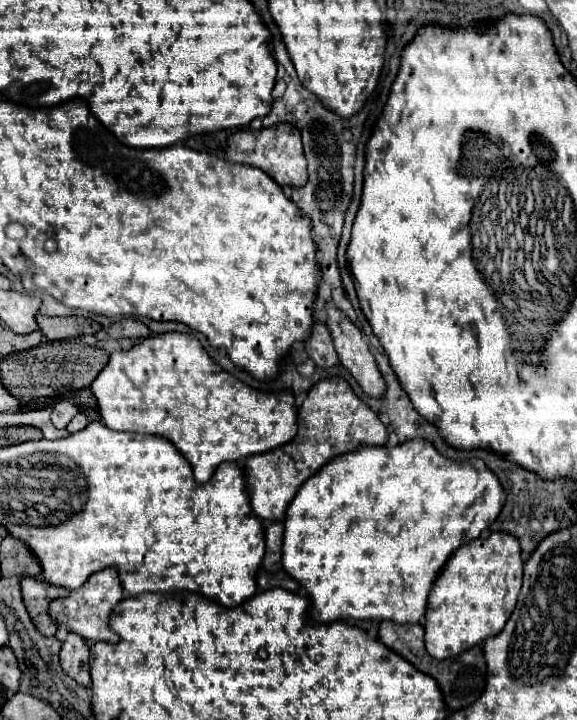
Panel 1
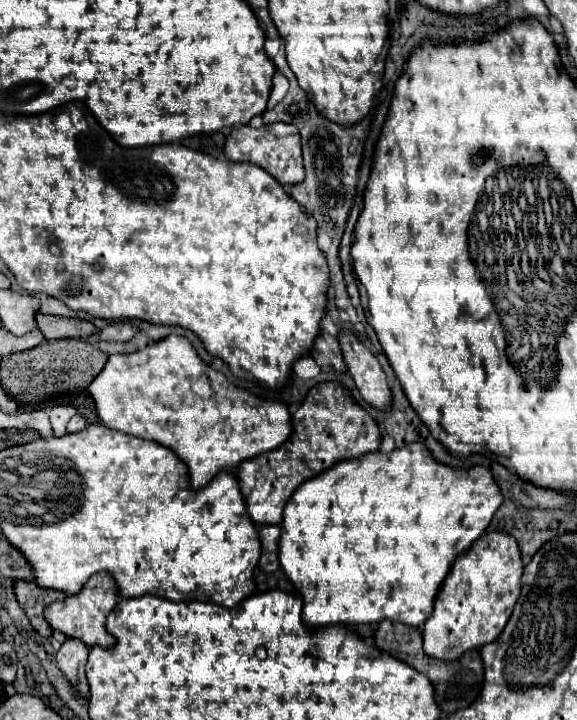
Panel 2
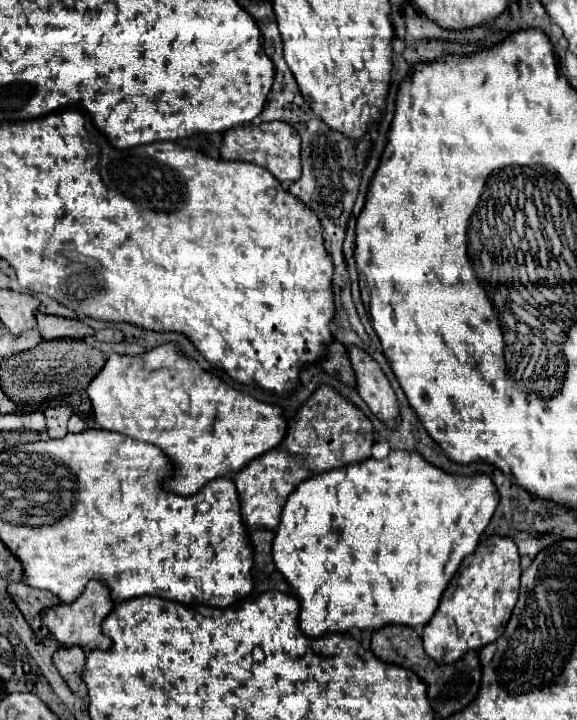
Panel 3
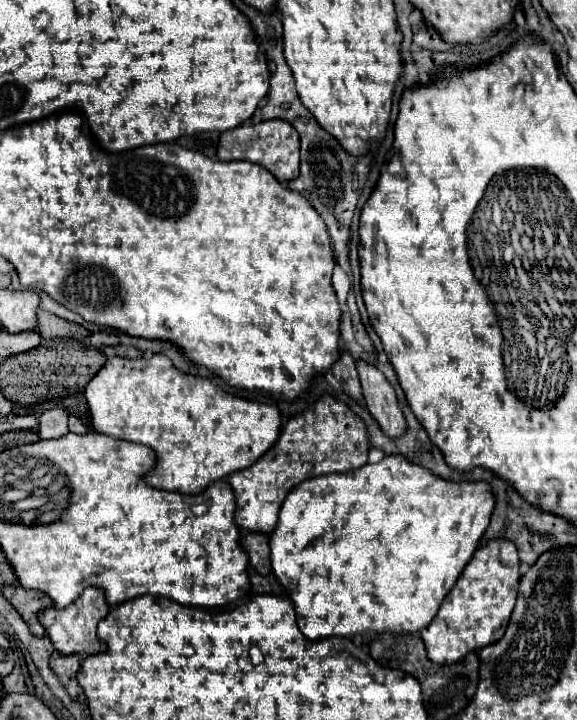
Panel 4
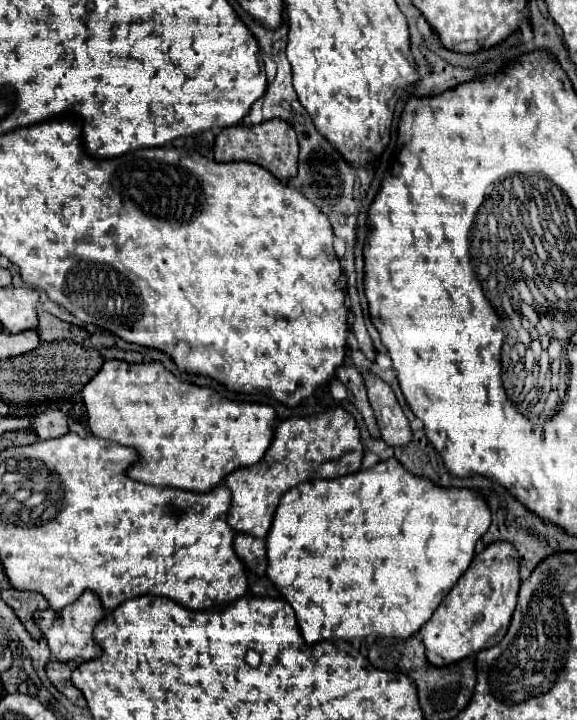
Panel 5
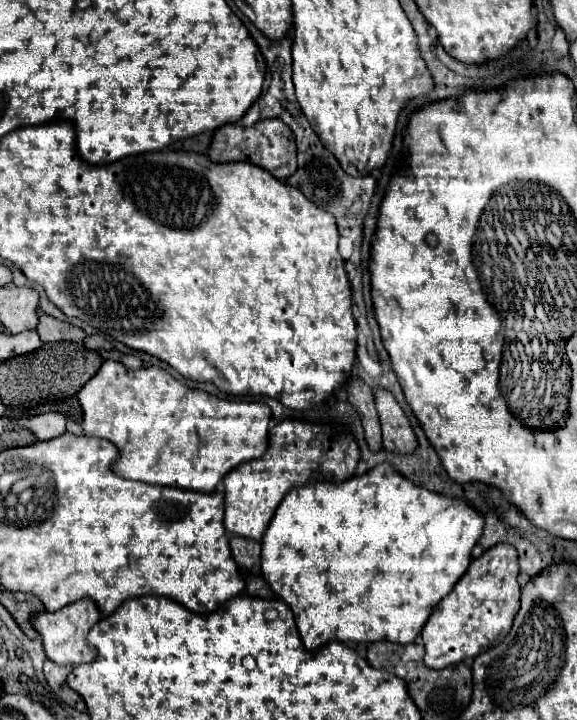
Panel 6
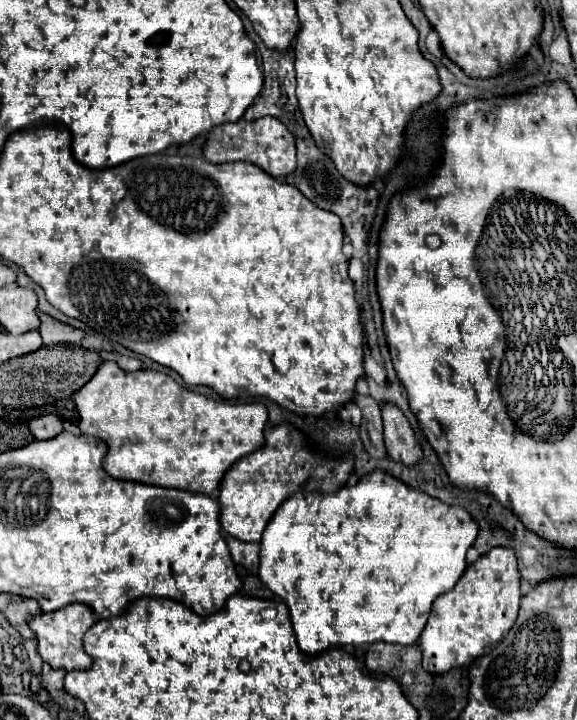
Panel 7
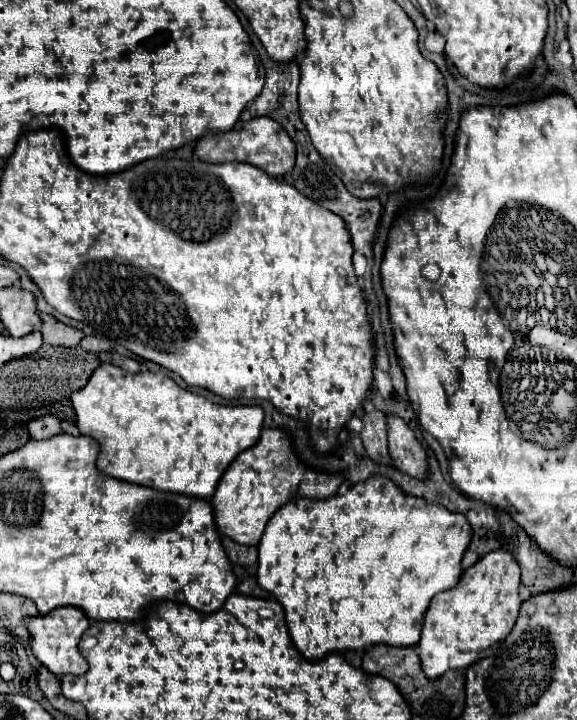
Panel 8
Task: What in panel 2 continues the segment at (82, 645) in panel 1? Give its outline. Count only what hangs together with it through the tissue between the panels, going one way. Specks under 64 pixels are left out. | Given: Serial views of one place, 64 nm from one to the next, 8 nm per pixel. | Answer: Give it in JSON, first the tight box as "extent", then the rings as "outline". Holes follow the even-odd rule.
{"extent":[56,640,88,698],"outline":[[[66,640],[56,654],[60,672],[68,678],[68,682],[84,698],[88,696],[88,682],[86,682],[86,674],[84,674],[86,660],[88,660],[88,646],[78,640]]]}

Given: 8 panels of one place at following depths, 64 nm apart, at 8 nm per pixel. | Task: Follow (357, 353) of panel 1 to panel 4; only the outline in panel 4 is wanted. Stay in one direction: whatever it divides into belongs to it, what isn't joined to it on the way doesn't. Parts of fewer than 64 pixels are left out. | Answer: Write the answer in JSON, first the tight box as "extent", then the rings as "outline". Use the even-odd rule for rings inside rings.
{"extent":[358,362,406,438],"outline":[[[358,362],[358,374],[370,414],[376,418],[386,436],[400,438],[406,432],[406,420],[398,406],[394,388],[380,370],[366,362]]]}

